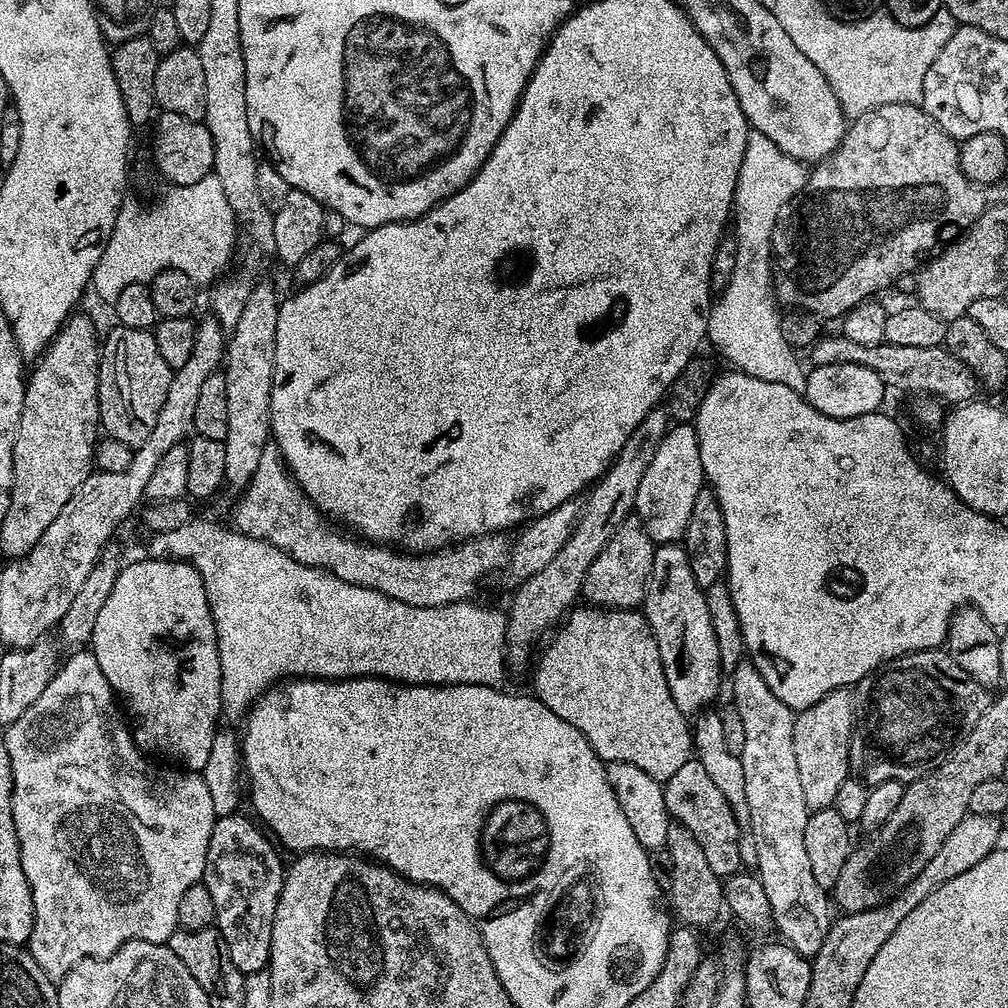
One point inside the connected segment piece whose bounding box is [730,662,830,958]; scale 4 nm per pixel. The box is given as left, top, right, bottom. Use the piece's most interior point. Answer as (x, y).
(778, 814)

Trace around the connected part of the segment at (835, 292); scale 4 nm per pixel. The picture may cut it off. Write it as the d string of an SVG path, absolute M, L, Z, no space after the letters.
M887 104L886 106L878 106L874 110L862 114L857 120L851 121L847 125L840 145L825 160L819 161L809 171L804 191L794 201L796 228L800 231L800 237L797 238L792 252L788 248L780 247L777 247L774 252L774 260L778 265L779 271L780 268L784 271L781 276L779 273L775 277L774 295L781 305L789 304L787 306L789 309L810 312L819 318L825 318L825 316L843 318L864 301L871 301L877 295L875 292L880 292L883 288L890 287L899 276L904 276L907 272L912 271L912 273L915 273L918 265L925 257L943 249L951 244L957 236L967 232L968 227L990 207L988 192L989 189L987 187L970 182L966 178L966 174L962 174L959 143L953 140L950 134L946 134L946 130L942 130L942 126L938 126L938 122L934 122L934 118L930 118L930 114L926 114L920 104Z

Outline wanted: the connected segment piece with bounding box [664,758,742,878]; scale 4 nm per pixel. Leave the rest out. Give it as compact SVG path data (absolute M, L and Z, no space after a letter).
M695 758L688 760L686 766L681 766L676 771L674 778L667 780L664 784L664 797L669 816L675 823L686 826L686 830L690 830L690 834L694 834L694 838L698 841L698 846L702 846L702 854L706 854L706 862L710 862L710 870L714 870L714 874L718 874L721 878L727 878L741 871L742 825L734 818L734 810L730 810L730 804L726 802L726 798L722 798L722 790L718 790L718 786L714 786L714 781L710 779L710 774L706 774L700 760Z

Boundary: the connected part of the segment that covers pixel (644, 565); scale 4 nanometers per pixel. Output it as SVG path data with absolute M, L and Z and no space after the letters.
M632 514L623 520L614 530L614 534L606 542L602 554L590 562L590 570L586 570L583 599L589 605L602 608L639 609L644 603L644 595L648 589L648 575L654 566L654 554L657 545L646 534L639 516Z

